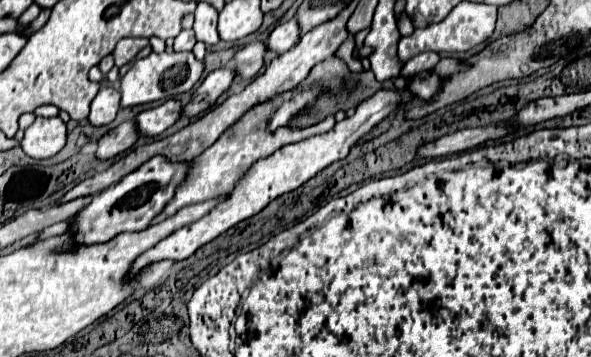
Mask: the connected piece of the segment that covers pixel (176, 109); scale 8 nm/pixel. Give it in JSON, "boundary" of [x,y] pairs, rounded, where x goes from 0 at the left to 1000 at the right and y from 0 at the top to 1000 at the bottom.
{"boundary":[[[281,277],[267,300],[237,311],[227,328],[227,339],[230,339],[230,356],[234,356],[237,378],[261,384],[261,378],[277,373],[288,350],[294,350],[294,339],[305,328],[305,311],[308,311],[305,289],[298,289],[294,277]]]}

